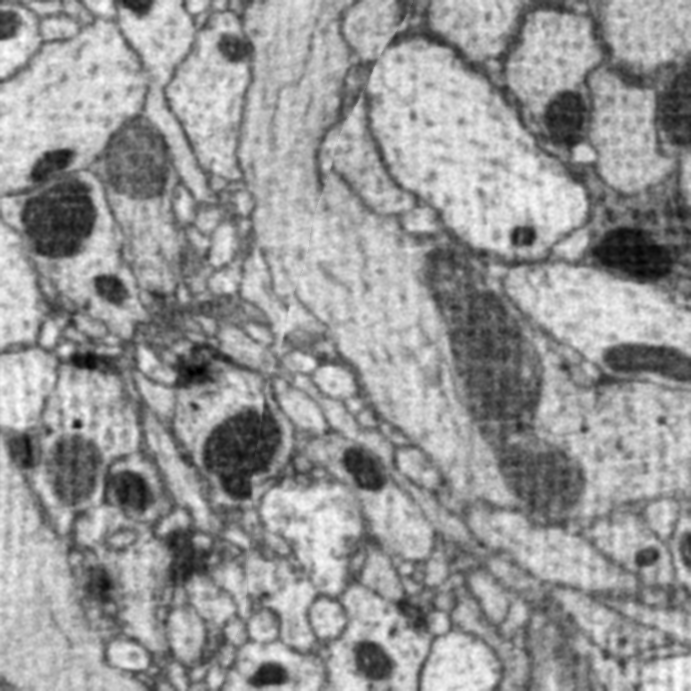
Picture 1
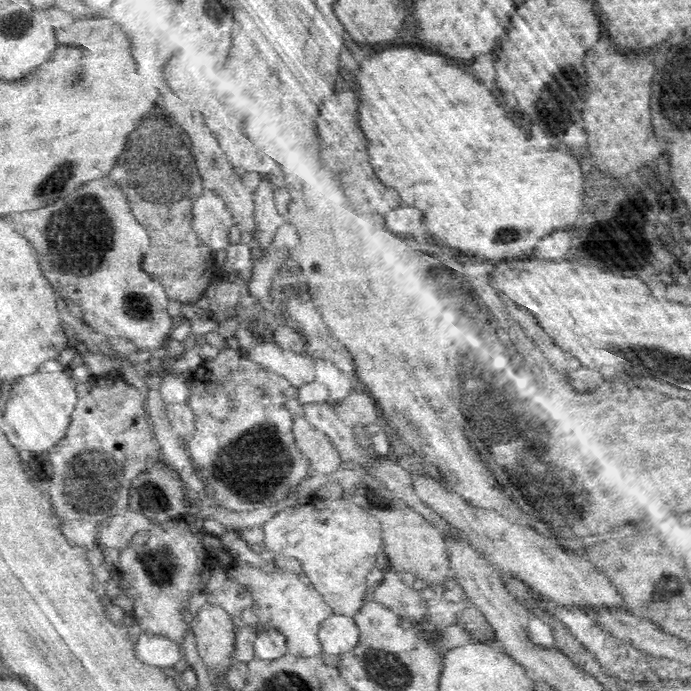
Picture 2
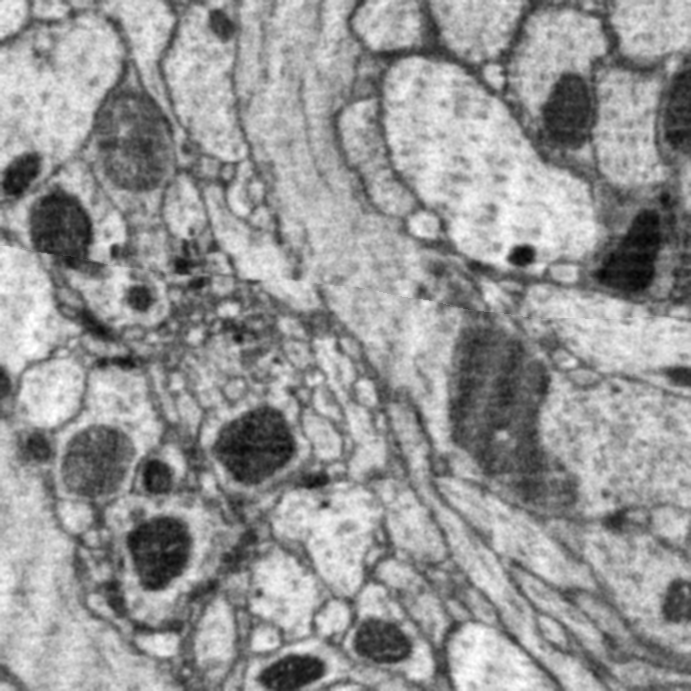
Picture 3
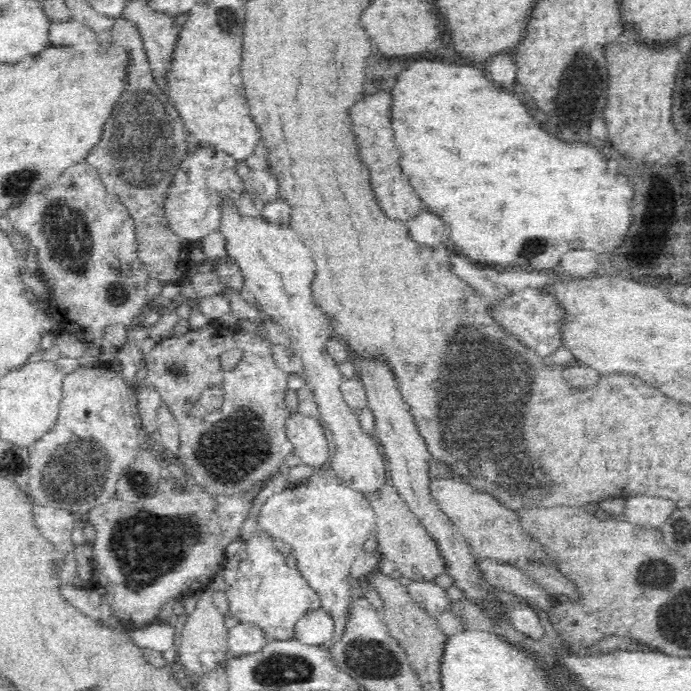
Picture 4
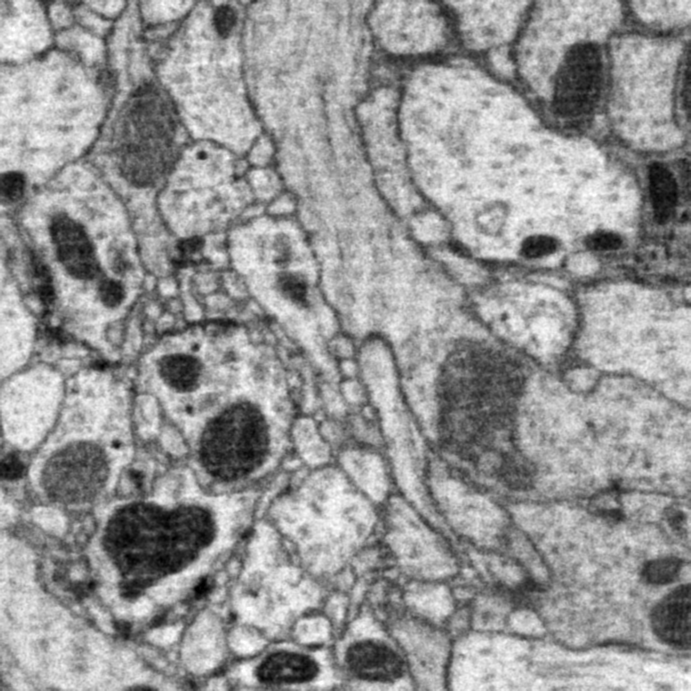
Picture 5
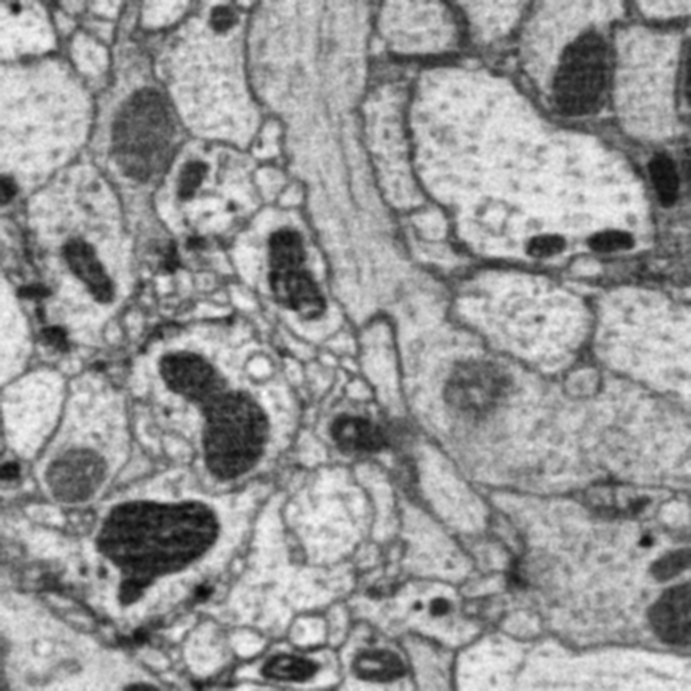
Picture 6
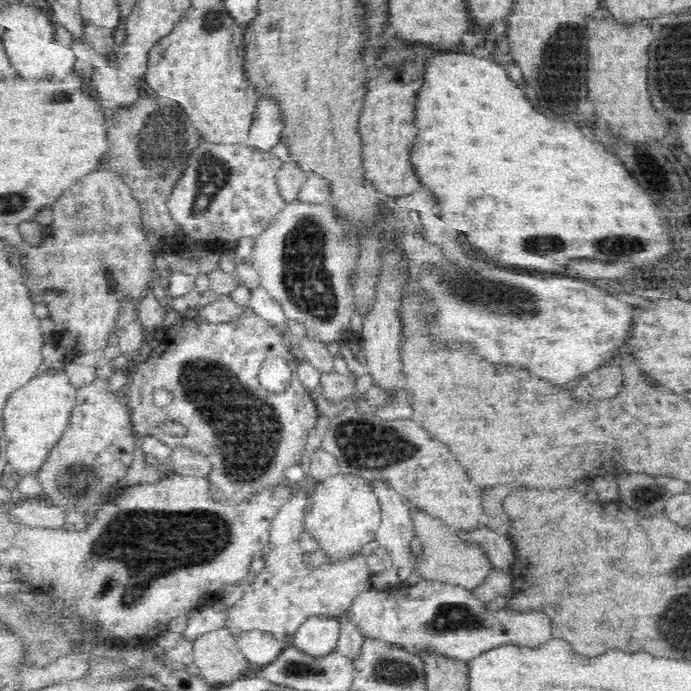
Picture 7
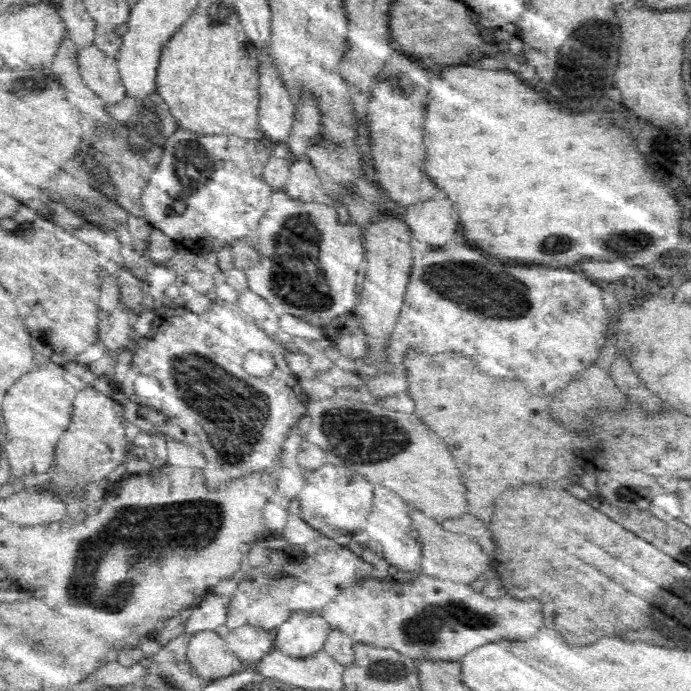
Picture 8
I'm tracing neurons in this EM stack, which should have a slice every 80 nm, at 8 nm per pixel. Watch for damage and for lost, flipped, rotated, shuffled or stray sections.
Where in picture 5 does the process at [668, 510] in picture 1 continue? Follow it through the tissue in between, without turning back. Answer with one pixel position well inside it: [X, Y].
[641, 506]

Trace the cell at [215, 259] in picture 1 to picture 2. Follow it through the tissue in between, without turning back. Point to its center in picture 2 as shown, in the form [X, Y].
[268, 219]

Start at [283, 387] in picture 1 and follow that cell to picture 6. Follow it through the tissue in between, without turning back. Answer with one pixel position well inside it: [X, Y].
[310, 453]

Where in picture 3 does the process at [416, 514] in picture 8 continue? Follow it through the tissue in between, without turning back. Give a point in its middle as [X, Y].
[410, 524]

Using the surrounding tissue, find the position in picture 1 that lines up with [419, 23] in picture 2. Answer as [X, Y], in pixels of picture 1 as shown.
[435, 14]

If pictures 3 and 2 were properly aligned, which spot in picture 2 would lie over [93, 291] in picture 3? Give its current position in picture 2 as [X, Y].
[88, 298]

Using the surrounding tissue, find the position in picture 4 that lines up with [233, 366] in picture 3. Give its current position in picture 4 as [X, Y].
[213, 371]

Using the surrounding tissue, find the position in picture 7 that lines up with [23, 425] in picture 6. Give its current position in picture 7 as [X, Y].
[24, 431]

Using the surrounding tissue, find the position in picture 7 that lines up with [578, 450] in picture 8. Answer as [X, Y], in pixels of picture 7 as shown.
[590, 446]

